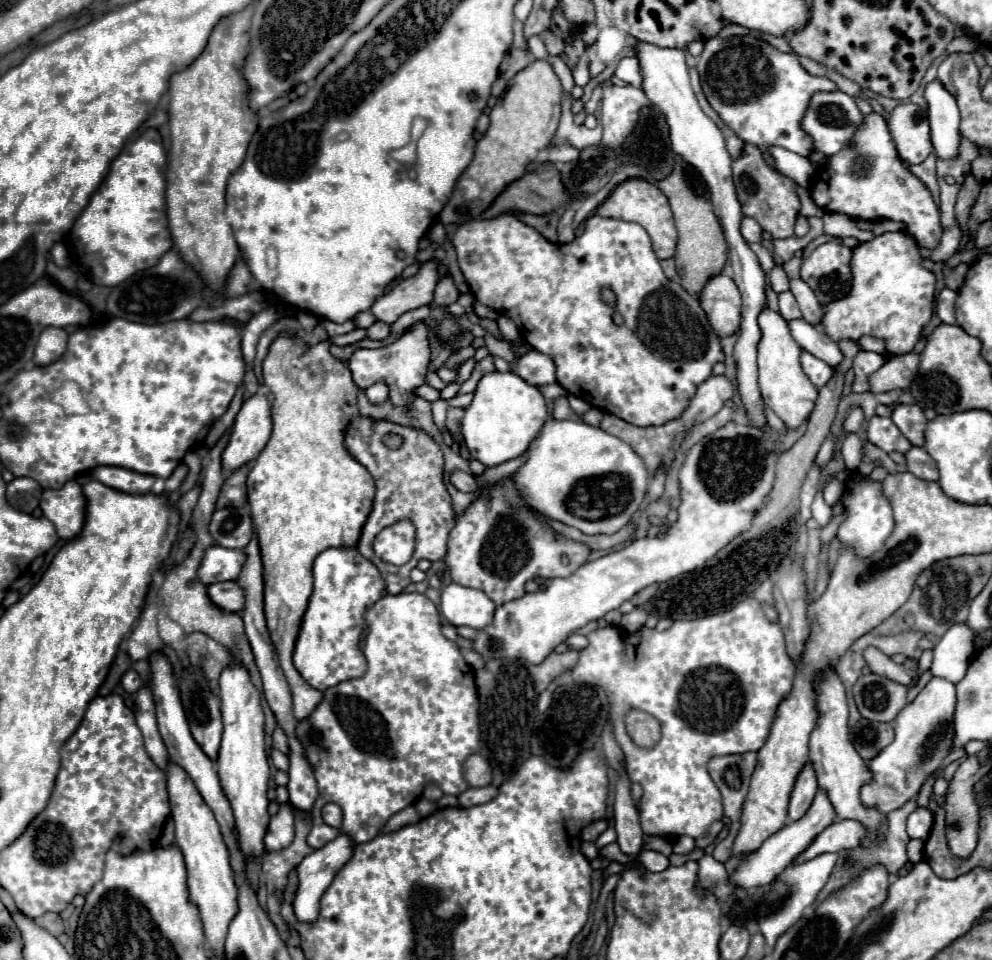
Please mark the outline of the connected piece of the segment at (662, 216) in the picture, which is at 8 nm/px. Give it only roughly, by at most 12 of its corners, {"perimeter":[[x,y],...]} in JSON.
{"perimeter":[[626,180],[596,210],[640,224],[660,260],[676,252],[666,196],[646,180]]}

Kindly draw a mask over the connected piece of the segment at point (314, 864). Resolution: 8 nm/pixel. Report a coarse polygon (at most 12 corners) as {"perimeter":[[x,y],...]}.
{"perimeter":[[340,832],[298,864],[294,914],[314,922],[320,898],[352,858],[354,842]]}

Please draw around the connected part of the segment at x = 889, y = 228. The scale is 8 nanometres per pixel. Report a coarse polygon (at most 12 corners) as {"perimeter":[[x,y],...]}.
{"perimeter":[[887,219],[874,223],[873,233],[879,236],[886,232],[904,230],[906,226]]}

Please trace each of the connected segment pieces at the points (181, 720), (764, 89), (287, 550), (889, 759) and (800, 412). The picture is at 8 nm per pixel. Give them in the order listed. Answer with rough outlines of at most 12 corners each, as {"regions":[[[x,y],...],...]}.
{"regions":[[[152,652],[150,690],[170,762],[188,772],[214,812],[230,862],[244,872],[234,816],[214,762],[190,734],[164,652]],[[754,36],[710,38],[696,70],[744,142],[812,154],[800,120],[836,90]],[[328,342],[262,368],[274,428],[246,482],[266,626],[292,664],[314,558],[352,548],[370,472],[344,448],[358,386]],[[932,678],[866,762],[860,800],[902,808],[954,742],[956,688]],[[766,308],[758,344],[760,392],[796,430],[818,390],[800,368],[802,348]]]}

